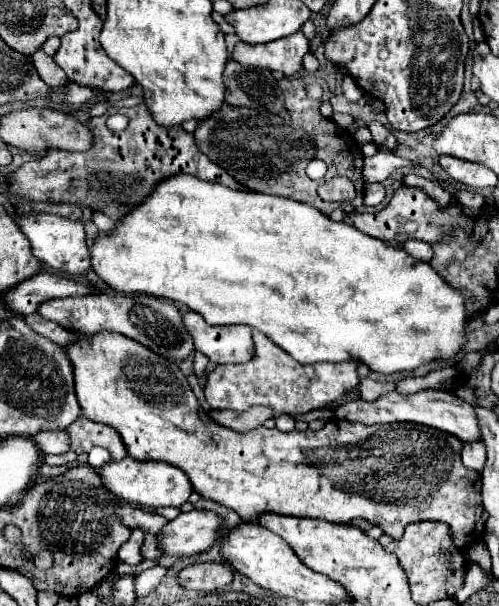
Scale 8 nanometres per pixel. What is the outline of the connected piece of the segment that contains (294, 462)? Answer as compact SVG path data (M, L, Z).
M73 332L73 340L65 346L65 352L75 372L75 394L85 418L115 428L131 458L167 462L181 468L197 494L235 510L241 520L257 520L271 512L321 518L337 524L363 518L391 538L401 538L405 526L411 522L437 520L451 526L459 548L467 548L483 534L481 474L467 472L461 464L463 444L447 432L409 422L367 426L361 422L329 420L319 432L281 432L259 426L259 430L239 434L213 422L201 408L193 410L195 406L189 406L189 400L195 396L175 362L119 332Z

